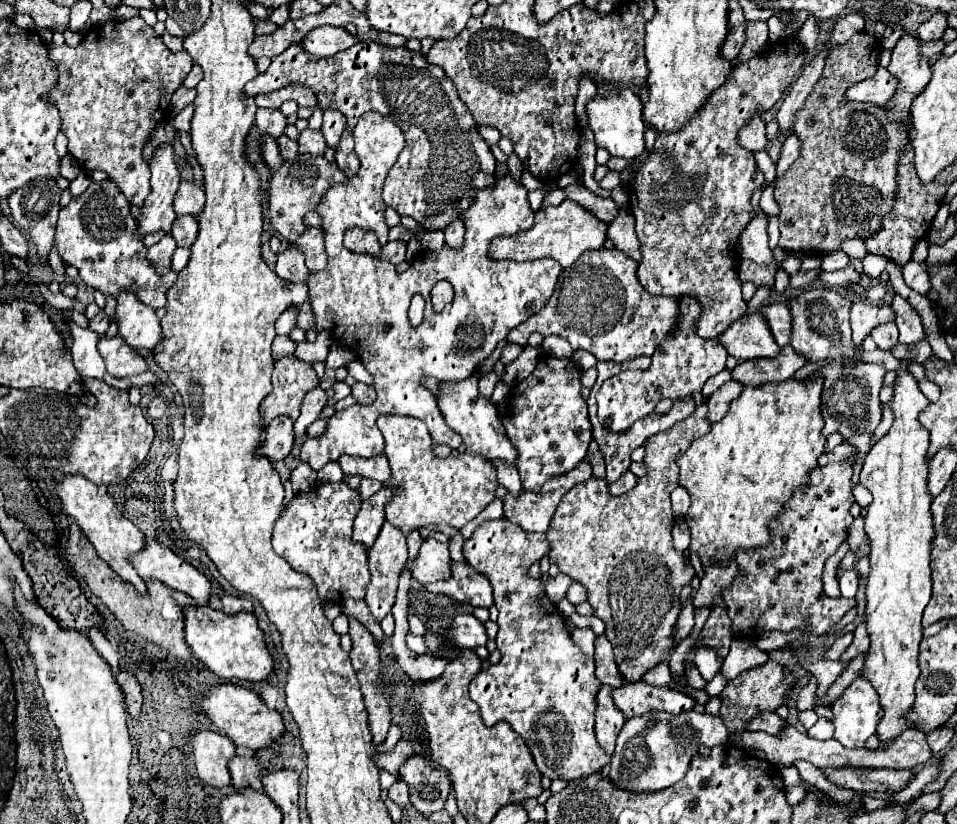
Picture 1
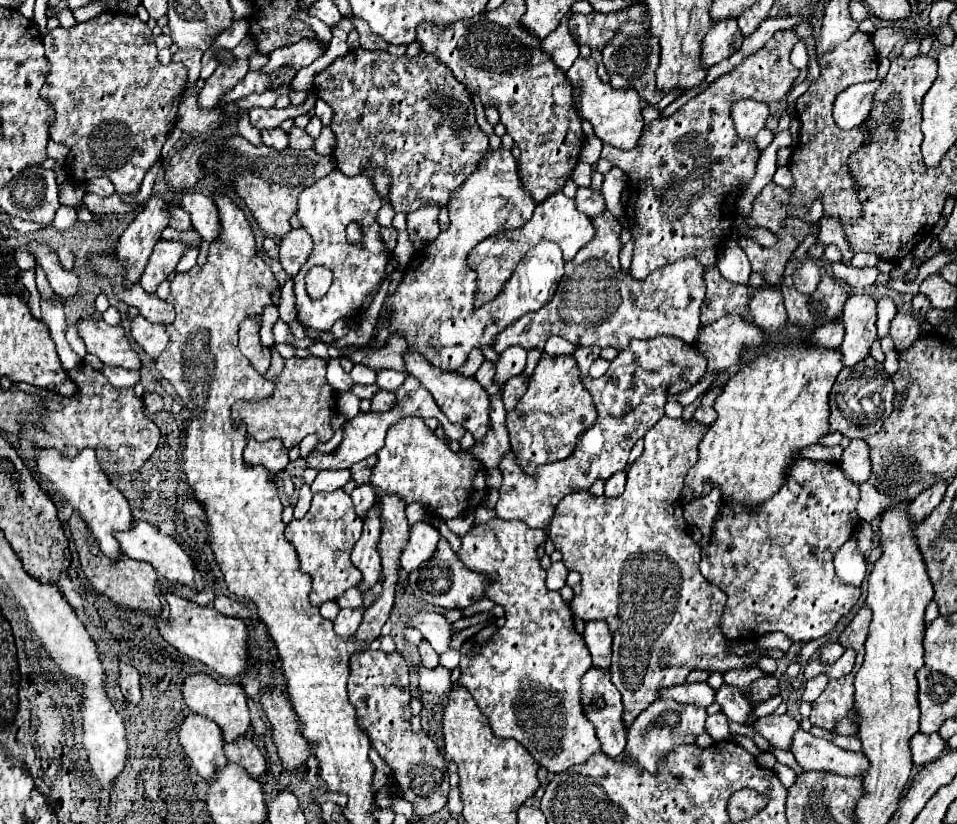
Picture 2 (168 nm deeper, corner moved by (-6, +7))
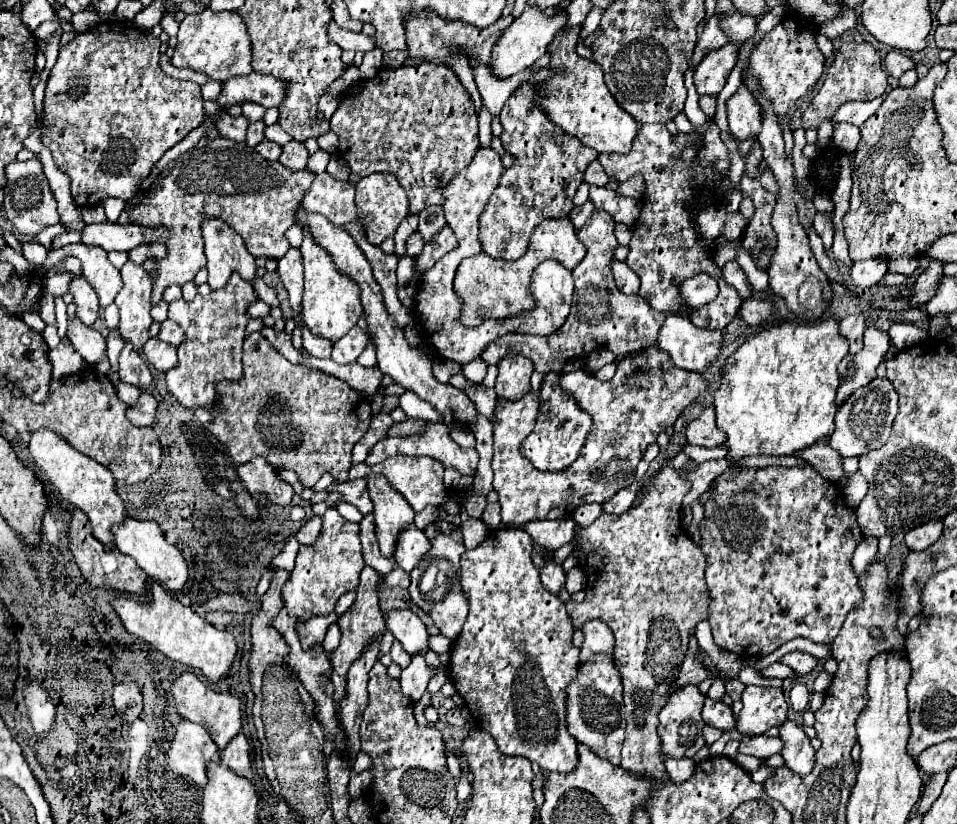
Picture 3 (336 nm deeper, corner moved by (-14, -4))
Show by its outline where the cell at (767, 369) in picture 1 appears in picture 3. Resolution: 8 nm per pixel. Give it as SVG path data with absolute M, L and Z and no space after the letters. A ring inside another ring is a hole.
M850 314L840 322L840 332L846 334L850 342L850 354L856 354L858 350L862 350L864 330L866 330L866 320L862 314Z

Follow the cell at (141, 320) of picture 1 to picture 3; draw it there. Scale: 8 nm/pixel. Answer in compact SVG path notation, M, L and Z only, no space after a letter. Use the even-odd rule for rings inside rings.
M150 338L144 345L144 356L160 372L168 372L178 364L176 348L164 344L158 338Z

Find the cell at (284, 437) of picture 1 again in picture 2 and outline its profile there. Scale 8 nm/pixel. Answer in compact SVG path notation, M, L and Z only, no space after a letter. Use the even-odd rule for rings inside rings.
M278 437L264 443L256 439L248 439L248 445L244 449L244 461L252 465L262 463L264 467L268 467L268 471L278 473L288 465L288 449L282 445Z

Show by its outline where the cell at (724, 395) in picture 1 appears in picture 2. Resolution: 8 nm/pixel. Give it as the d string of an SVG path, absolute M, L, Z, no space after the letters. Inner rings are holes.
M712 387L710 391L706 391L704 393L704 397L702 397L702 403L700 403L700 407L696 409L696 413L694 413L694 419L696 421L700 421L700 423L704 423L704 425L710 425L712 421L714 421L714 415L716 415L716 411L714 411L714 401L716 401L716 397L722 393L722 387Z

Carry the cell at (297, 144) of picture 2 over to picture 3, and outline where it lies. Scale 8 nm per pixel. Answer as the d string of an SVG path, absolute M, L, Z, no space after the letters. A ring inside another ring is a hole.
M288 142L286 146L282 146L282 156L278 158L278 162L292 172L304 170L306 162L308 162L306 146L302 142Z

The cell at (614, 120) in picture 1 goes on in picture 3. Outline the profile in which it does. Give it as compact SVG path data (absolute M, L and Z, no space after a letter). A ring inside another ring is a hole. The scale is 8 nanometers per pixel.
M580 26L558 30L552 44L548 46L550 70L554 70L554 76L536 84L536 96L544 98L536 104L556 126L564 130L564 134L578 138L584 146L590 146L596 152L626 154L632 148L632 140L636 138L640 124L636 124L636 120L616 104L614 96L604 84L602 68L596 62L576 54L578 32Z

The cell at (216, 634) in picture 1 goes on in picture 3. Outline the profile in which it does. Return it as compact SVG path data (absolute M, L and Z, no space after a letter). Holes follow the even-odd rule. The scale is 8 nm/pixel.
M152 582L150 590L150 602L136 602L130 596L114 598L110 600L114 612L118 614L122 626L136 638L152 644L158 652L162 652L166 658L198 668L202 674L206 674L206 680L220 680L234 656L236 656L236 640L226 630L216 630L212 624L208 624L204 618L200 618L192 608L180 604L172 594L168 594L158 582Z

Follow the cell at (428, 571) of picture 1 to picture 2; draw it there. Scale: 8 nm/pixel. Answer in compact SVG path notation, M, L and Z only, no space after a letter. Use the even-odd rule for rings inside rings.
M422 521L422 523L412 525L410 527L410 541L400 557L402 569L406 569L408 573L418 571L424 563L428 563L434 557L438 541L440 541L440 533L430 523Z

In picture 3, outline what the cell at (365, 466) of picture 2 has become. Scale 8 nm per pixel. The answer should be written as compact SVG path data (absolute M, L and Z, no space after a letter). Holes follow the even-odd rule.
M366 478L362 480L348 480L348 482L334 482L328 486L328 492L340 492L342 500L356 506L360 510L362 516L370 514L372 512L372 500L368 496L368 490L366 490Z

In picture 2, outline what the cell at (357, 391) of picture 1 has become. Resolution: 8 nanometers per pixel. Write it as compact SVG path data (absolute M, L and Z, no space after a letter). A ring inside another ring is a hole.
M380 389L372 397L372 409L376 409L376 411L388 411L388 407L392 407L392 403L394 403L394 393L384 391L384 389Z

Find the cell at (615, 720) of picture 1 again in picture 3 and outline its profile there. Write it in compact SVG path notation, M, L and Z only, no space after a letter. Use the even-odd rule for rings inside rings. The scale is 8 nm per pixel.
M596 654L586 662L580 662L578 676L566 688L566 728L576 742L586 744L600 758L606 758L610 764L620 764L620 750L624 742L624 716L622 716L622 678L614 660L606 654Z

